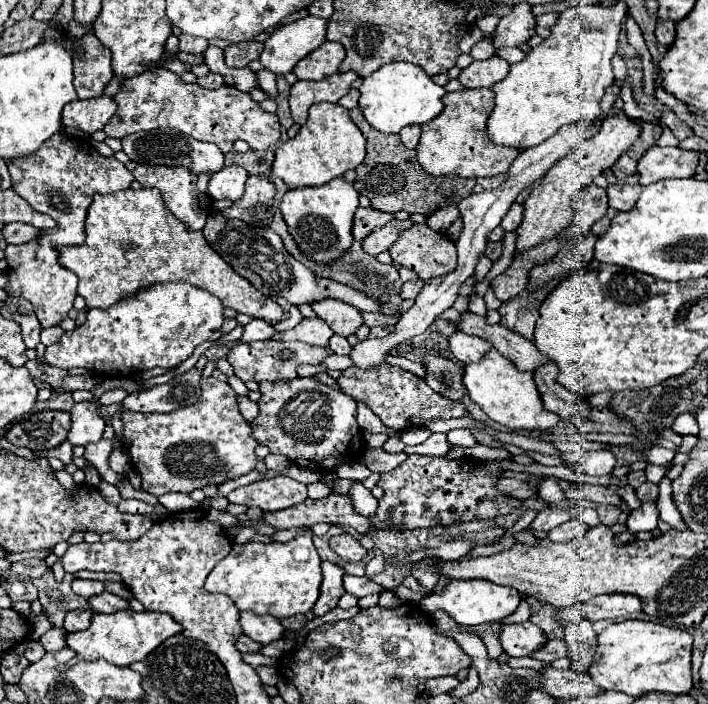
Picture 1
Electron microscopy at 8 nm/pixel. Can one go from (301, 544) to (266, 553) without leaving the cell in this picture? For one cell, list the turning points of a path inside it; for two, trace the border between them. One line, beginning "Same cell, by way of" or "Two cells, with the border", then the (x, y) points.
Same cell, by way of (283, 551)

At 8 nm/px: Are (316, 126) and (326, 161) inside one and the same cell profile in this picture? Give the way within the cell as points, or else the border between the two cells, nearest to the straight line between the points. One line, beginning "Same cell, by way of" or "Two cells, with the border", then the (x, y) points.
Same cell, by way of (327, 144)

